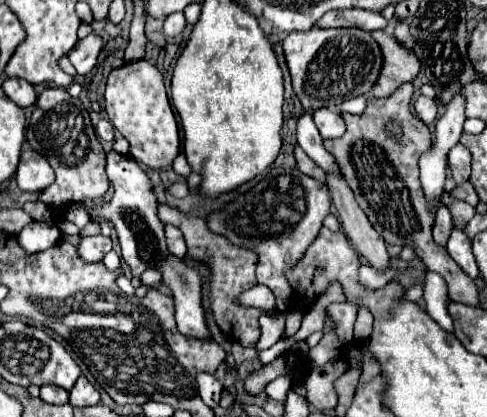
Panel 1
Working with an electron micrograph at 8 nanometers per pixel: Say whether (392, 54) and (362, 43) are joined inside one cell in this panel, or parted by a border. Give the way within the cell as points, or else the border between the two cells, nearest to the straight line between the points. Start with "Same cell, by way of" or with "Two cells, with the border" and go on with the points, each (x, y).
Two cells, with the border (370, 94), (379, 77), (383, 61), (379, 45), (371, 36), (371, 33)

